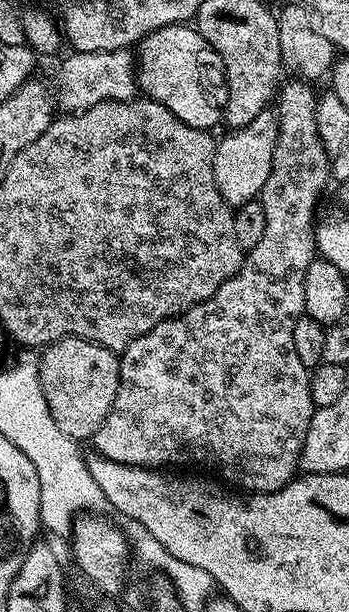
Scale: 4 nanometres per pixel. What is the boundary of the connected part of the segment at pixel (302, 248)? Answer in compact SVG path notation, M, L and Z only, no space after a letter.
M292 78L289 79L288 85L285 83L278 92L278 104L280 100L280 108L278 107L278 119L280 125L278 126L278 142L274 146L274 162L270 166L270 178L266 178L266 186L262 186L258 201L260 202L263 213L265 215L265 229L262 233L262 240L258 242L256 246L246 252L244 257L244 265L241 266L239 272L236 275L229 278L226 282L222 282L222 286L218 286L218 290L210 298L206 298L206 302L201 304L195 304L190 310L186 310L182 316L171 316L168 320L158 322L158 326L154 326L154 330L150 330L146 334L142 334L136 340L130 342L128 349L122 353L119 353L120 357L120 385L118 386L118 394L114 398L114 406L110 406L110 414L106 414L106 422L102 422L102 426L97 430L94 437L94 445L96 444L95 451L99 455L110 458L114 462L119 464L129 464L130 466L138 466L139 468L155 468L157 470L167 469L167 464L201 464L204 468L209 468L212 473L215 474L221 481L227 482L233 489L243 490L248 494L255 494L258 492L273 492L279 488L284 488L291 482L292 479L297 475L298 469L300 468L300 451L302 446L306 442L306 430L310 430L310 422L312 421L312 414L314 411L314 405L310 398L310 382L312 381L310 375L310 369L304 365L298 354L294 350L294 322L298 322L298 318L304 315L304 299L306 298L306 270L310 266L310 262L317 259L318 253L316 251L316 226L318 223L318 215L316 216L316 207L320 204L320 195L324 192L324 187L330 184L330 154L322 146L322 142L318 138L318 122L316 121L316 102L318 99L317 93L312 93L313 85L305 82L303 79Z

